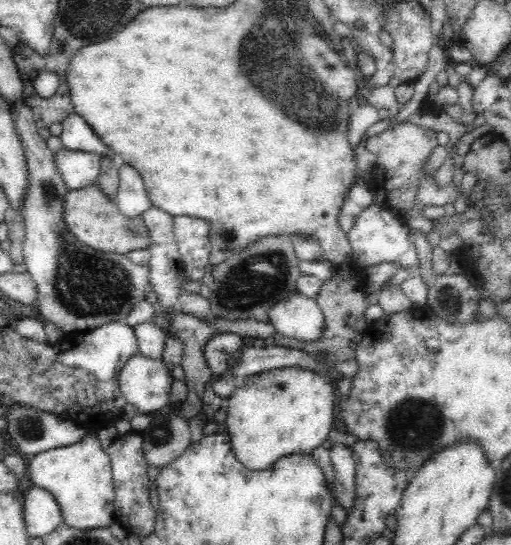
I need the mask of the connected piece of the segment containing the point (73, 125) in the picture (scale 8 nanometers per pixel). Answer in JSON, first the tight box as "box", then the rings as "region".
{"box":[59,114,111,156],"region":[[[70,114],[61,124],[63,128],[59,138],[64,148],[97,153],[101,156],[110,155],[111,149],[98,138],[90,124],[80,115]]]}

